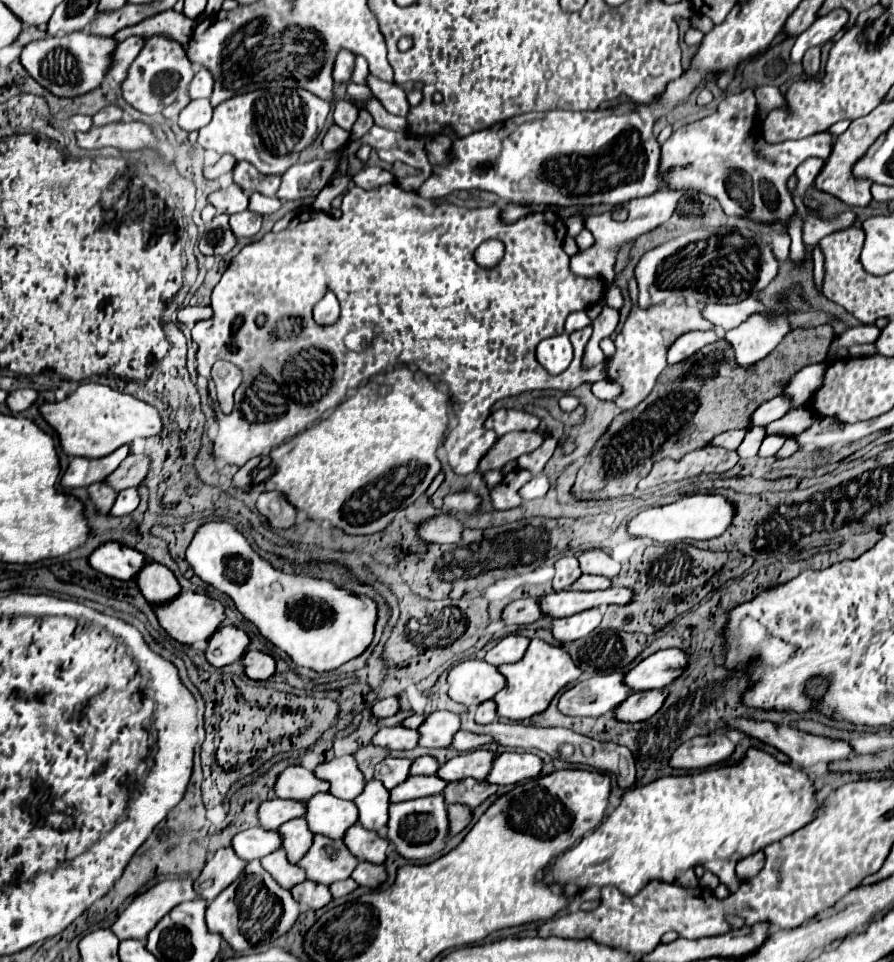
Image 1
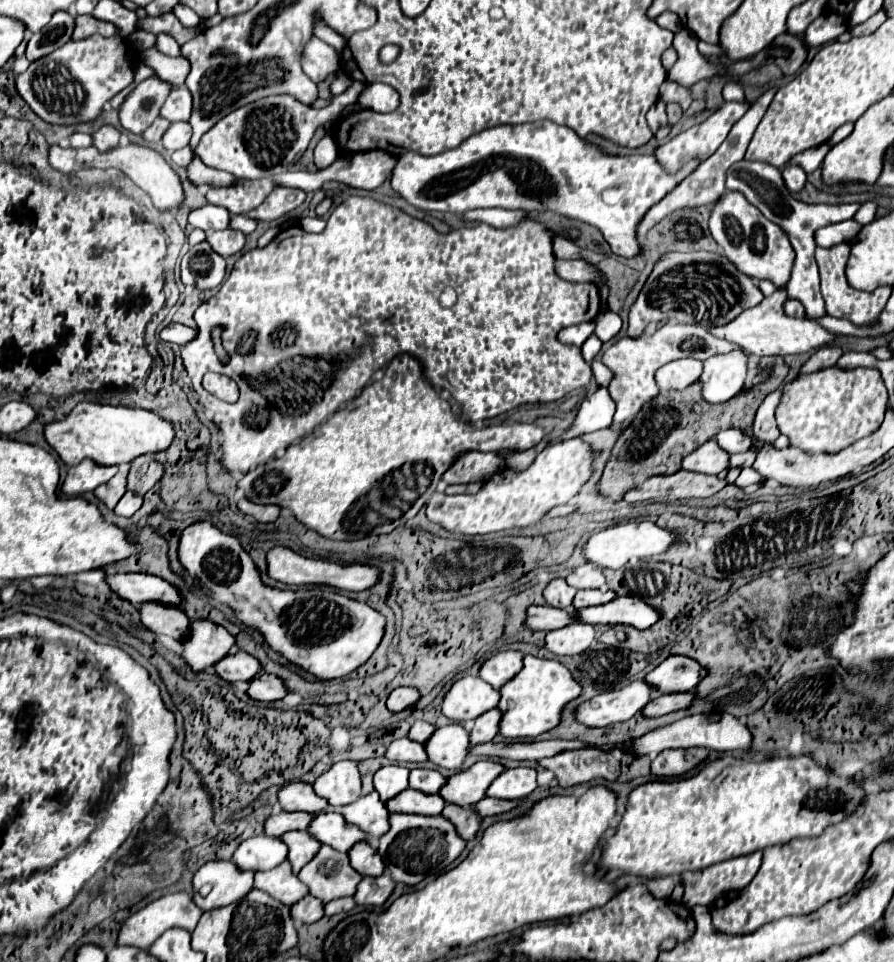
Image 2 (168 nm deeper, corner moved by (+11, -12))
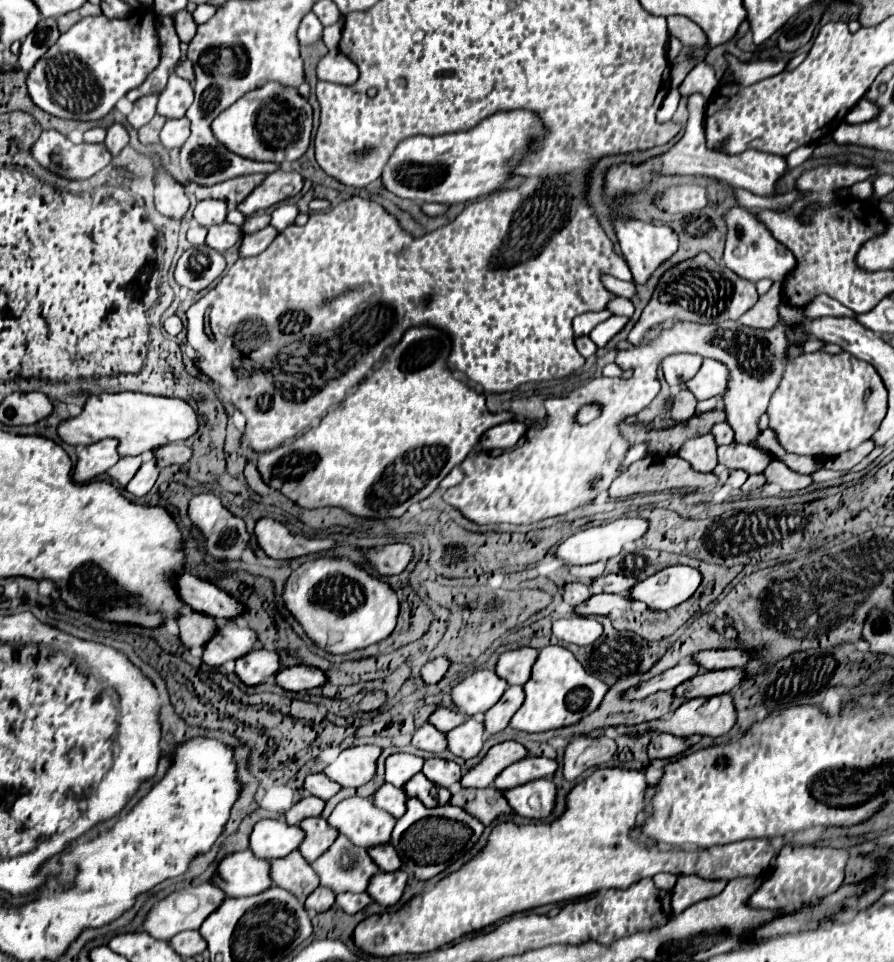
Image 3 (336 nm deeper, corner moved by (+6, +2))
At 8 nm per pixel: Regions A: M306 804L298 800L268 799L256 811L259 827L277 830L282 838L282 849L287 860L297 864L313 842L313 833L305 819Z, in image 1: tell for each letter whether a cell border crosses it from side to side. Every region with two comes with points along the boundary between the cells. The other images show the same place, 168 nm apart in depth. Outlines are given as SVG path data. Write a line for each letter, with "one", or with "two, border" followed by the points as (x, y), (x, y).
A: two, border (304, 817), (299, 816), (288, 819), (276, 829)

